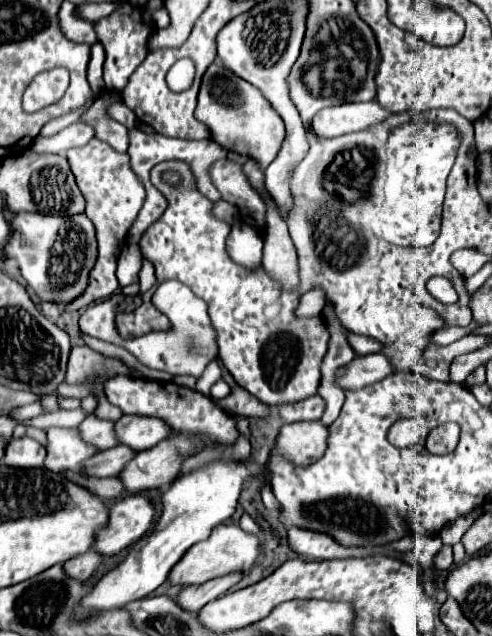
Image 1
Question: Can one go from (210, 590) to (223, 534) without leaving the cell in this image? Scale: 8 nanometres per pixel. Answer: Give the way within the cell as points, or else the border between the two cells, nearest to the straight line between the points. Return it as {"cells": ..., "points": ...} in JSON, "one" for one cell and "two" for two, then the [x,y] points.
{"cells":"two","points":[[180,588],[190,585],[201,585],[206,583],[206,581],[210,581],[210,579],[234,574],[235,572],[247,573]]}

